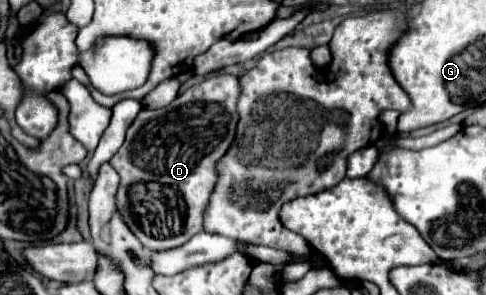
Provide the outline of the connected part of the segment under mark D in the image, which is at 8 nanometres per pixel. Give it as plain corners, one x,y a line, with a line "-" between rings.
221,74
187,88
167,108
149,110
137,100
121,100
115,104
111,122
87,162
85,172
91,182
95,182
99,166
105,162
119,172
117,208
121,208
125,224
145,248
169,250
185,244
203,230
203,210
217,180
215,164
235,138
235,124
239,120
235,110
237,96
237,78

